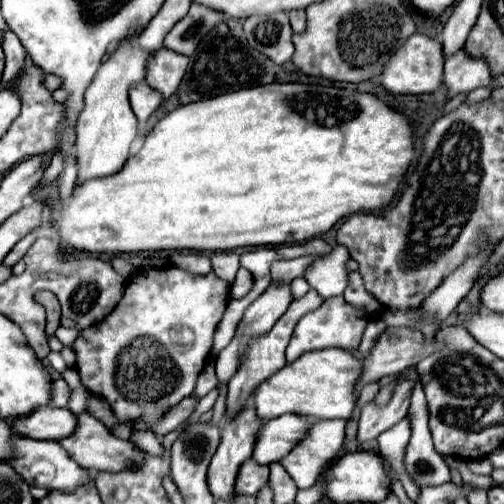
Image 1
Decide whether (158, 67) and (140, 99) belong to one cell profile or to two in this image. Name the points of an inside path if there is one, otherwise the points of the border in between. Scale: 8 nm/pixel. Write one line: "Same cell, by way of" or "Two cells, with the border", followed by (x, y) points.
Two cells, with the border (144, 82), (151, 86), (151, 88), (157, 89), (159, 92), (161, 92), (165, 100)

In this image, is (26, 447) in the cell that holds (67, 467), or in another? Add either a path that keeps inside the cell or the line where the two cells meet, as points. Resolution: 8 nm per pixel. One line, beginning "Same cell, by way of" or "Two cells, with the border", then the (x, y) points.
Same cell, by way of (52, 458)

